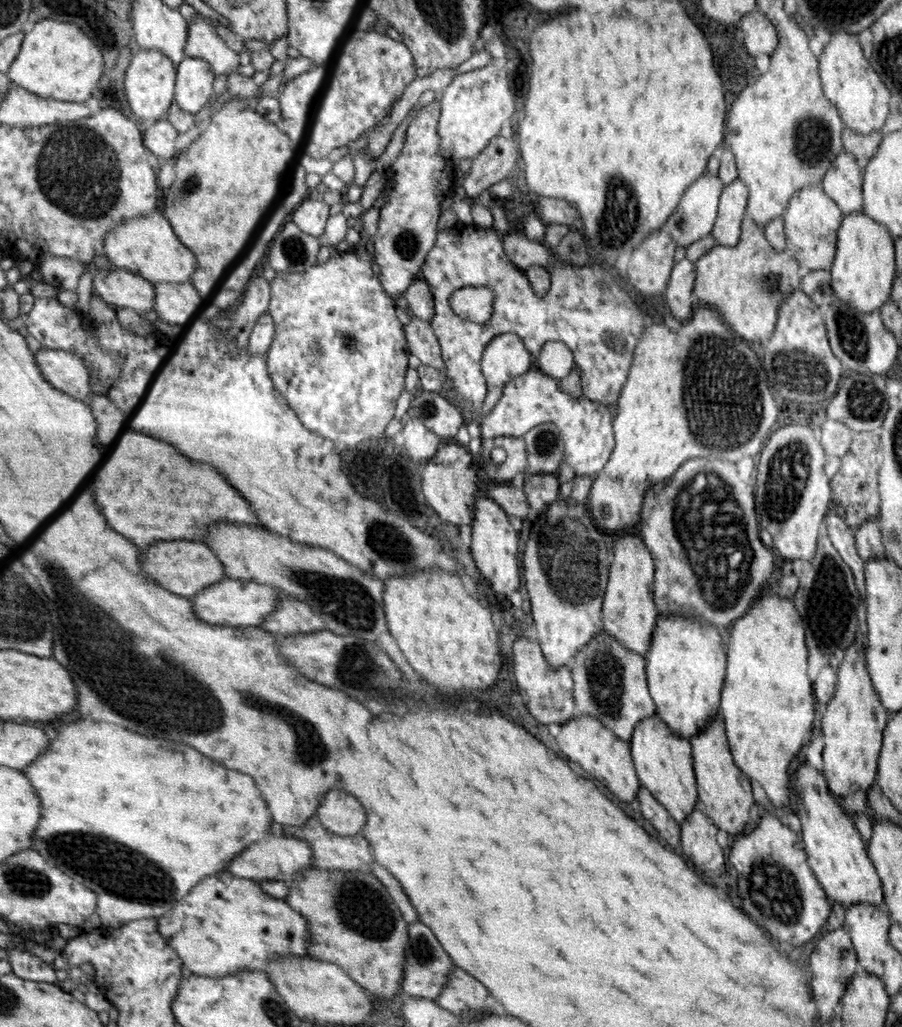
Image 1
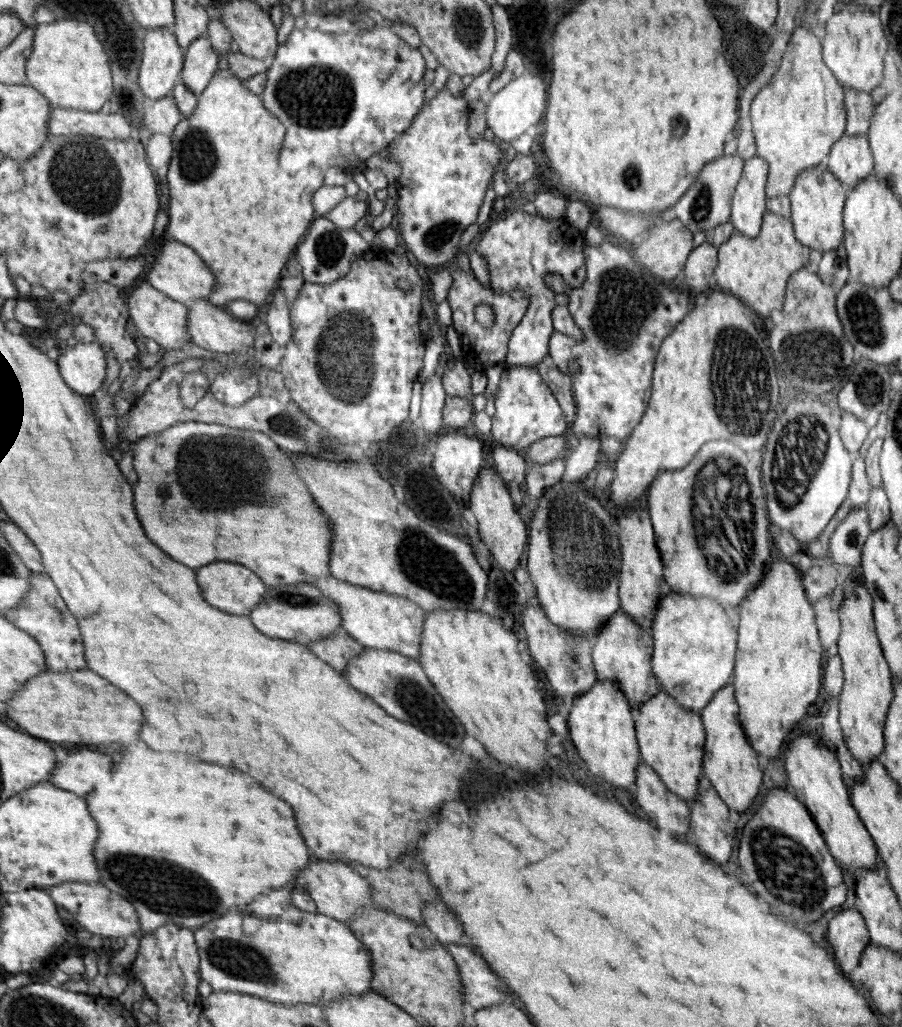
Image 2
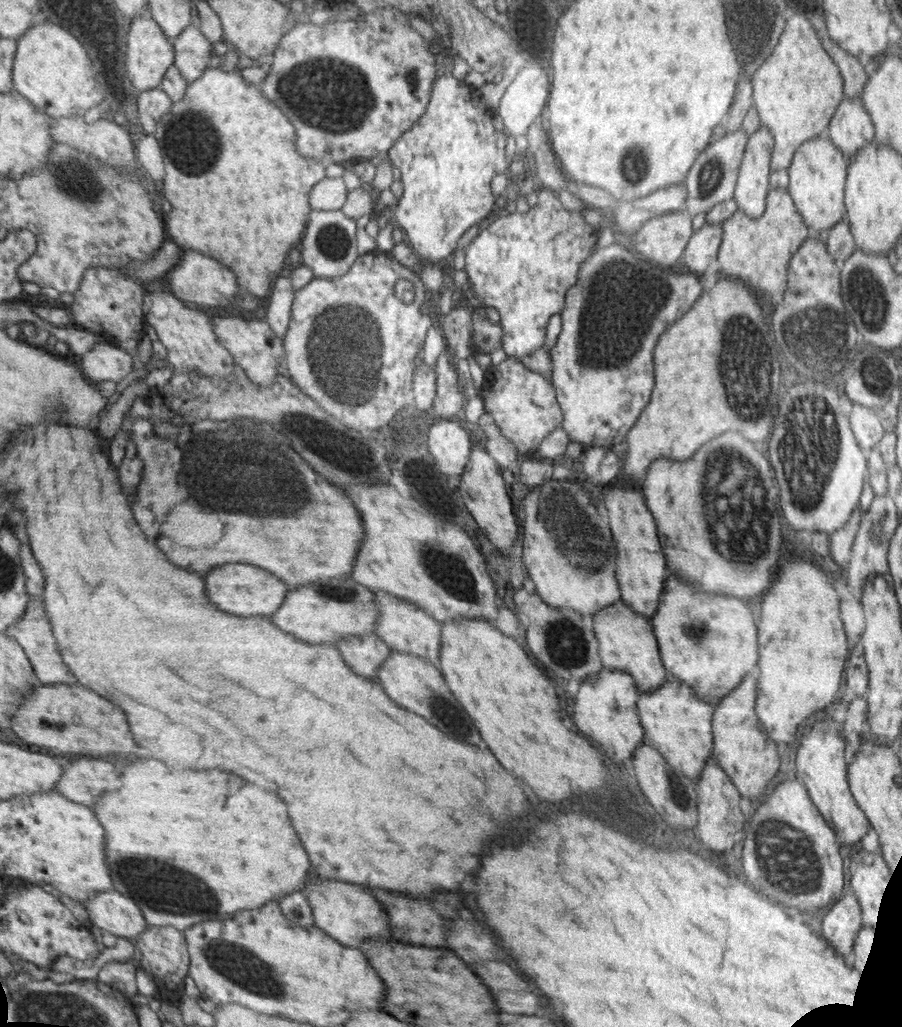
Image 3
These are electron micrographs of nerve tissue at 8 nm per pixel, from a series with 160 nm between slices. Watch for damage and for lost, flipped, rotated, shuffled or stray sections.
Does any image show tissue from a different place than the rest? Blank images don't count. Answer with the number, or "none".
none

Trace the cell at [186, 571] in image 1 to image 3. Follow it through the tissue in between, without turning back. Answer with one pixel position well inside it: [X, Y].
[245, 589]

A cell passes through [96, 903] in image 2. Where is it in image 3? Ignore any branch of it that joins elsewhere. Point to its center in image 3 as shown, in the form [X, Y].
[112, 911]

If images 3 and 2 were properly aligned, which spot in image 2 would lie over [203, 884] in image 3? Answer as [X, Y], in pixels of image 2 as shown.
[220, 887]

